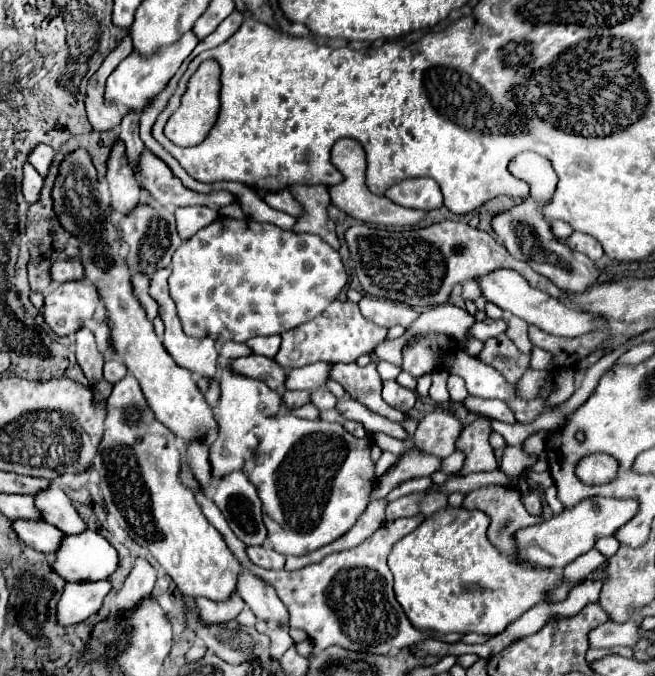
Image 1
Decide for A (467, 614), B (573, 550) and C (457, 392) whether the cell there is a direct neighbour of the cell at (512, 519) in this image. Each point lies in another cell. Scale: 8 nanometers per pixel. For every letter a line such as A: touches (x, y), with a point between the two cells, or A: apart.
A: touches (487, 529)
B: touches (517, 531)
C: apart

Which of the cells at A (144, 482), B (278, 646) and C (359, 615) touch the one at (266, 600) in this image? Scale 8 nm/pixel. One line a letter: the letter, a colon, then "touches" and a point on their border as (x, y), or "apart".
A: touches (237, 578)
B: touches (279, 624)
C: touches (274, 589)

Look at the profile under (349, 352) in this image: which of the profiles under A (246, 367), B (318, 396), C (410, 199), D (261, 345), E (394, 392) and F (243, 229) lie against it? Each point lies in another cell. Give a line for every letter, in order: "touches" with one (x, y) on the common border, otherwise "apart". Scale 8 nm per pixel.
A: touches (280, 364)
B: apart
C: apart
D: touches (279, 346)
E: apart
F: touches (311, 319)

